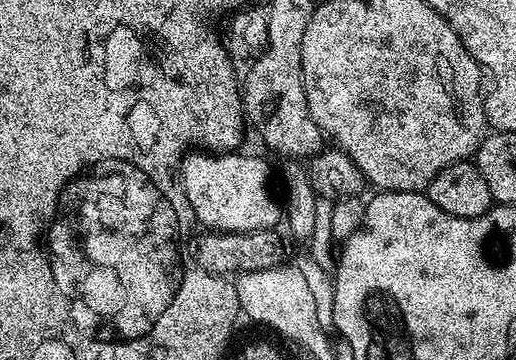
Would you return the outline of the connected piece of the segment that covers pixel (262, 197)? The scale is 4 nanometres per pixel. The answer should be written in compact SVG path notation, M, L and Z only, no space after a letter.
M191 151L182 158L180 184L194 212L195 222L220 233L252 233L273 230L280 221L280 201L270 190L270 169L258 157L245 157L242 151L215 155Z

